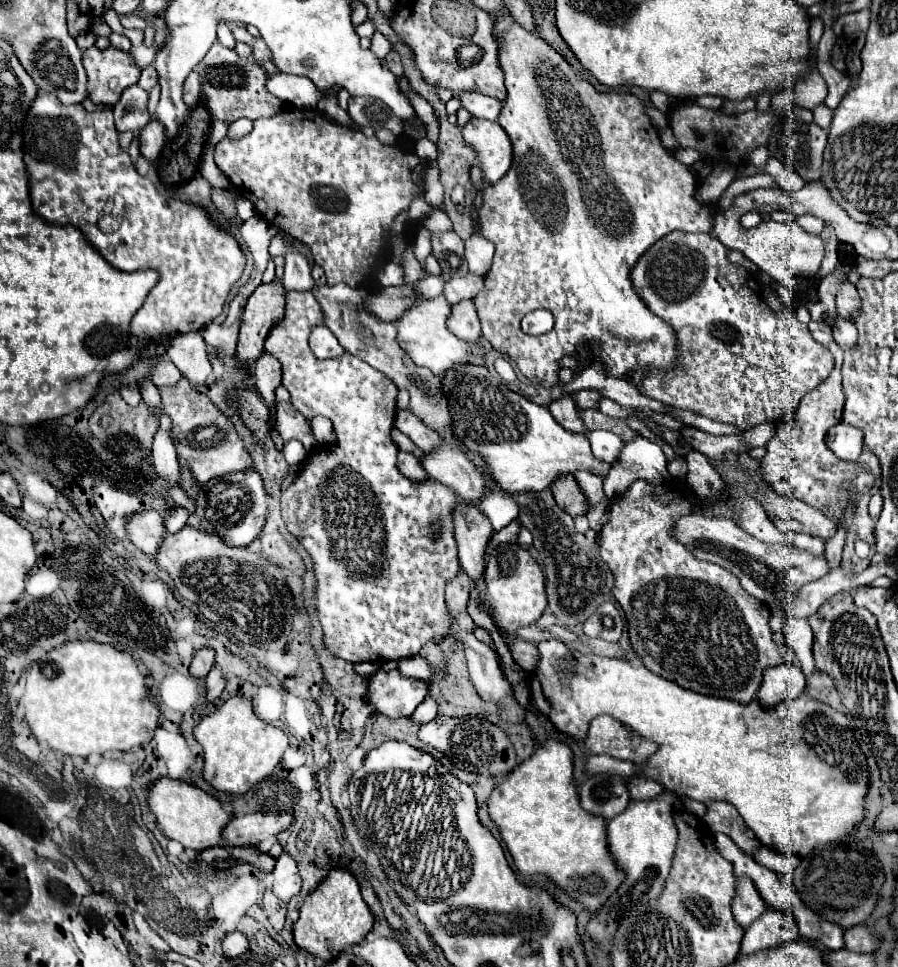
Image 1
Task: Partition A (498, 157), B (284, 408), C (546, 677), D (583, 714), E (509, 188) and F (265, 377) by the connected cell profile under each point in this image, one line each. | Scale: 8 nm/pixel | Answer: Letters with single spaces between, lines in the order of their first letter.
A
B
C D
E
F

